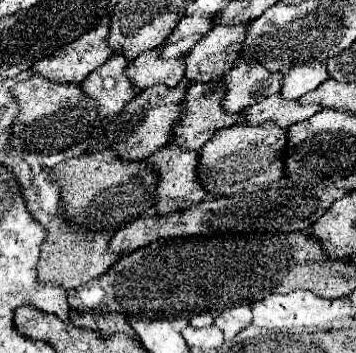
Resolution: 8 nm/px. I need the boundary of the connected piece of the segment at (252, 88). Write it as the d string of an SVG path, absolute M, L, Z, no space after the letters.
M238 63L226 77L226 113L238 113L280 91L282 73L270 73L262 63Z

